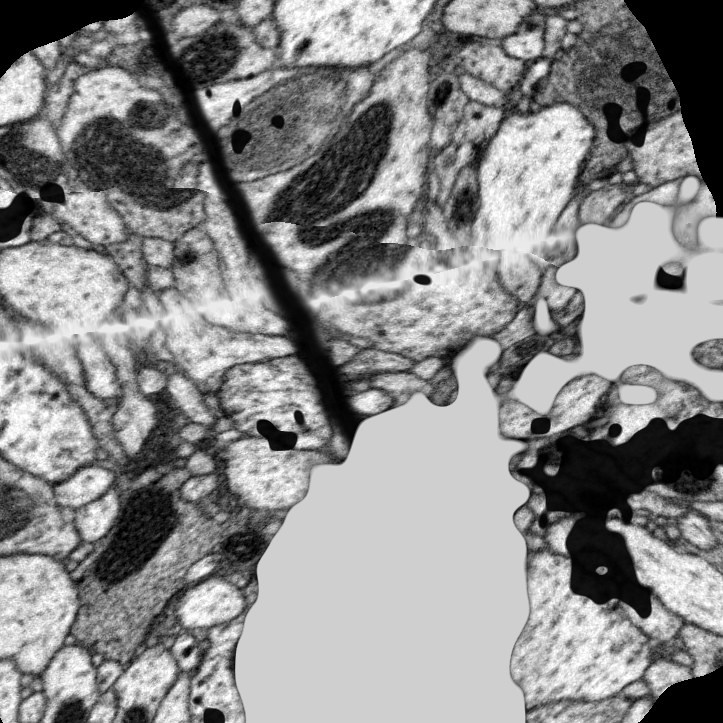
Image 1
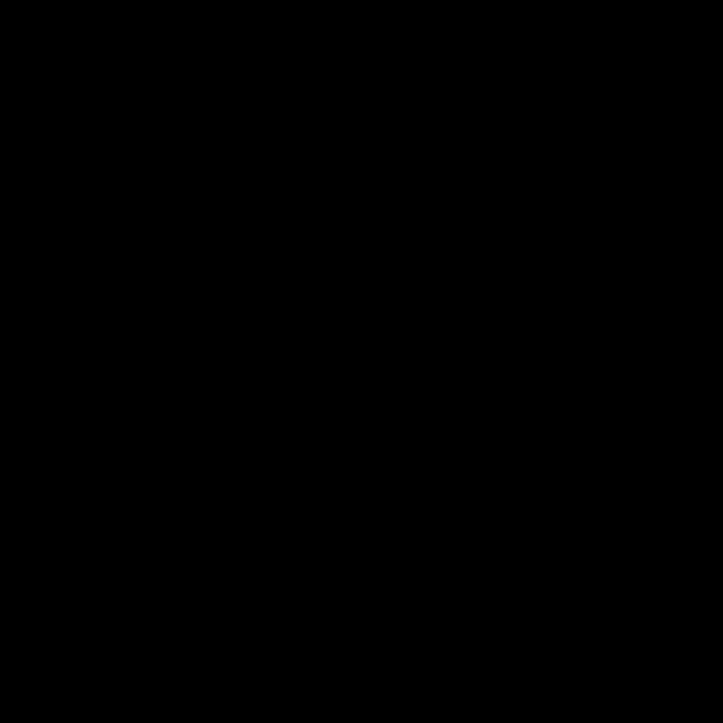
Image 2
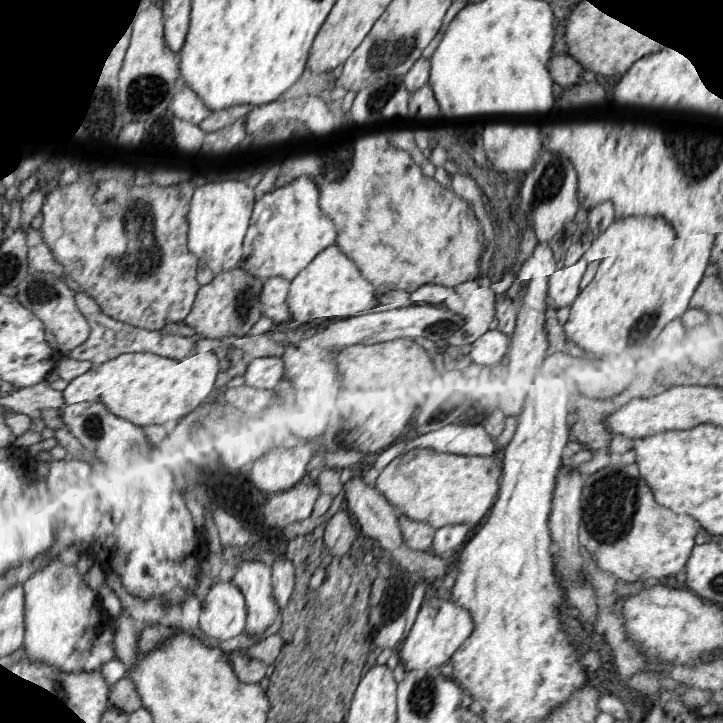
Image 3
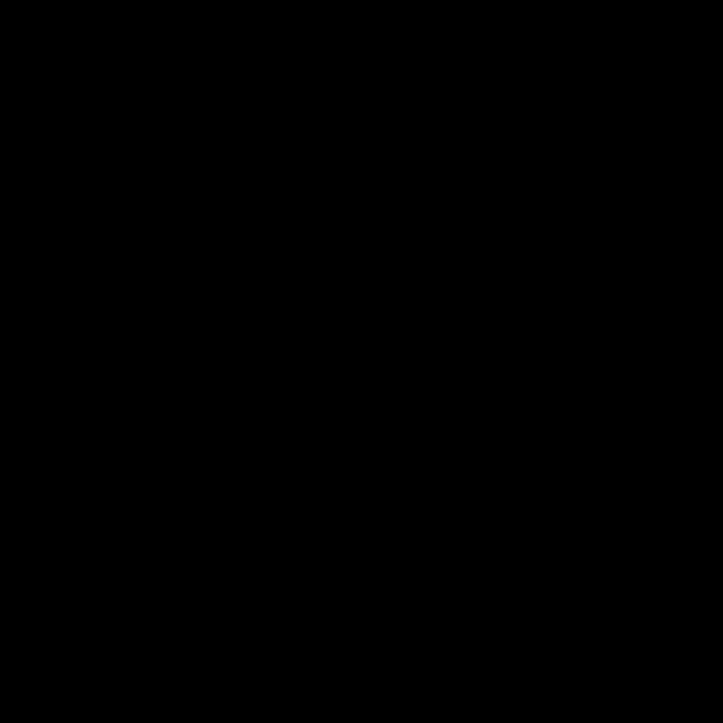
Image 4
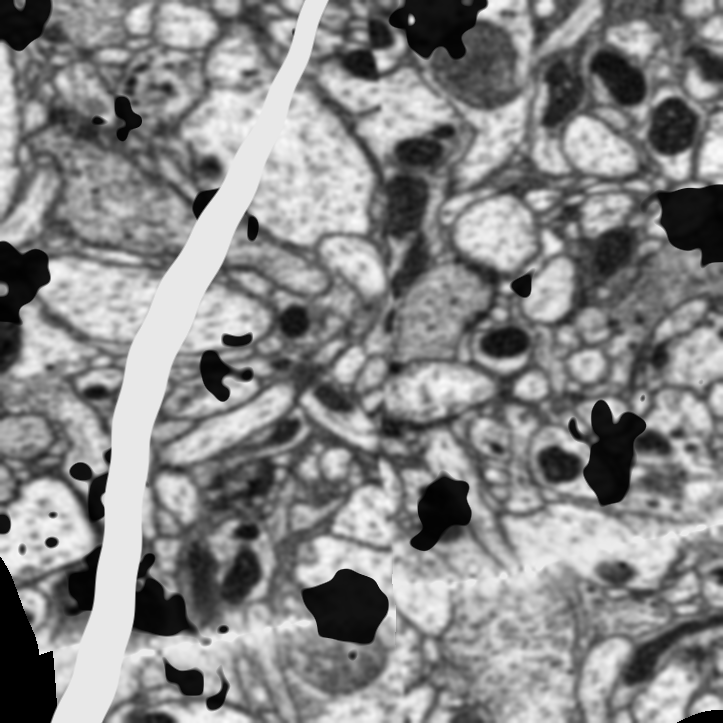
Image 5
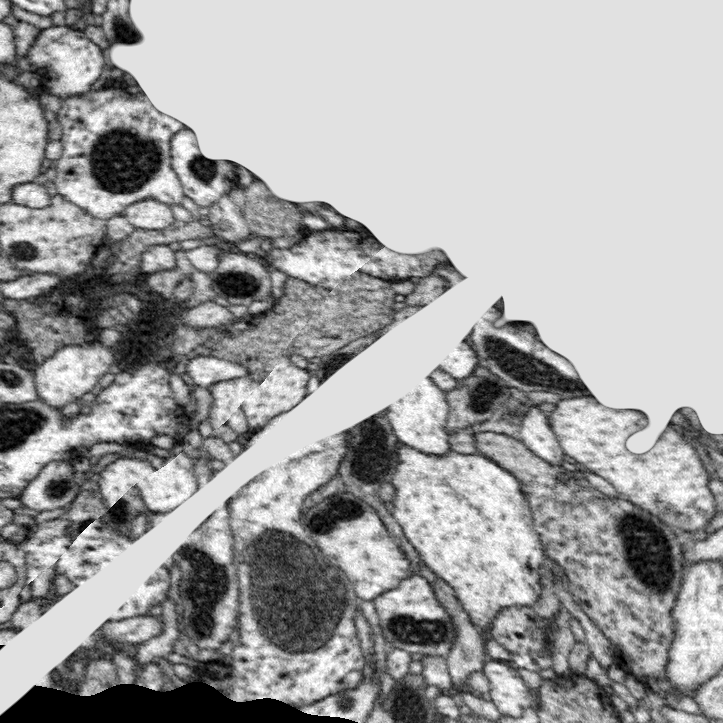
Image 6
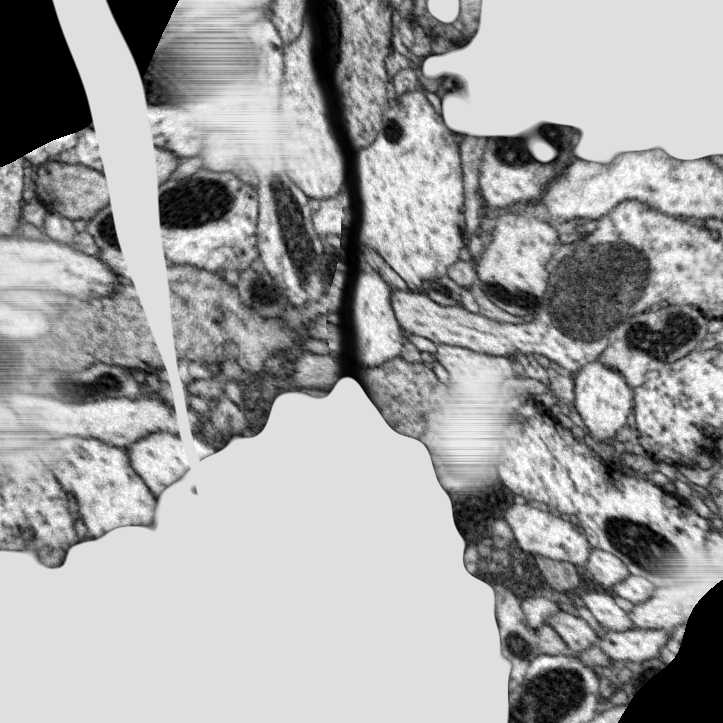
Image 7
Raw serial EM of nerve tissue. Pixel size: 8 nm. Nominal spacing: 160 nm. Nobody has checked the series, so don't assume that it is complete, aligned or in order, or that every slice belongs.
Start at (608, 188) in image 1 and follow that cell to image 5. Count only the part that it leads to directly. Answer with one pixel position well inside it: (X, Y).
(23, 437)

